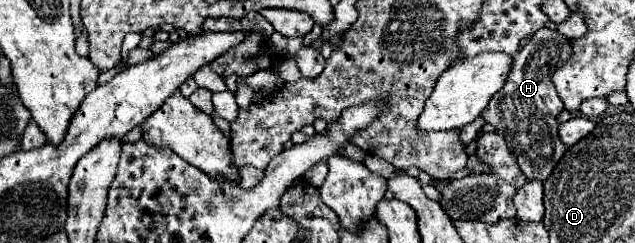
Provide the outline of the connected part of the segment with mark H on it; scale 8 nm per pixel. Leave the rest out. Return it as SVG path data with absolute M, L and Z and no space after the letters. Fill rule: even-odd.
M541 28L531 36L531 40L513 56L511 74L507 76L505 86L491 98L487 108L483 110L483 120L495 126L495 132L505 138L515 154L519 168L529 180L545 180L553 166L565 154L565 146L559 140L557 116L563 110L563 102L555 92L551 82L553 72L563 66L573 54L571 42L559 34L559 30Z

